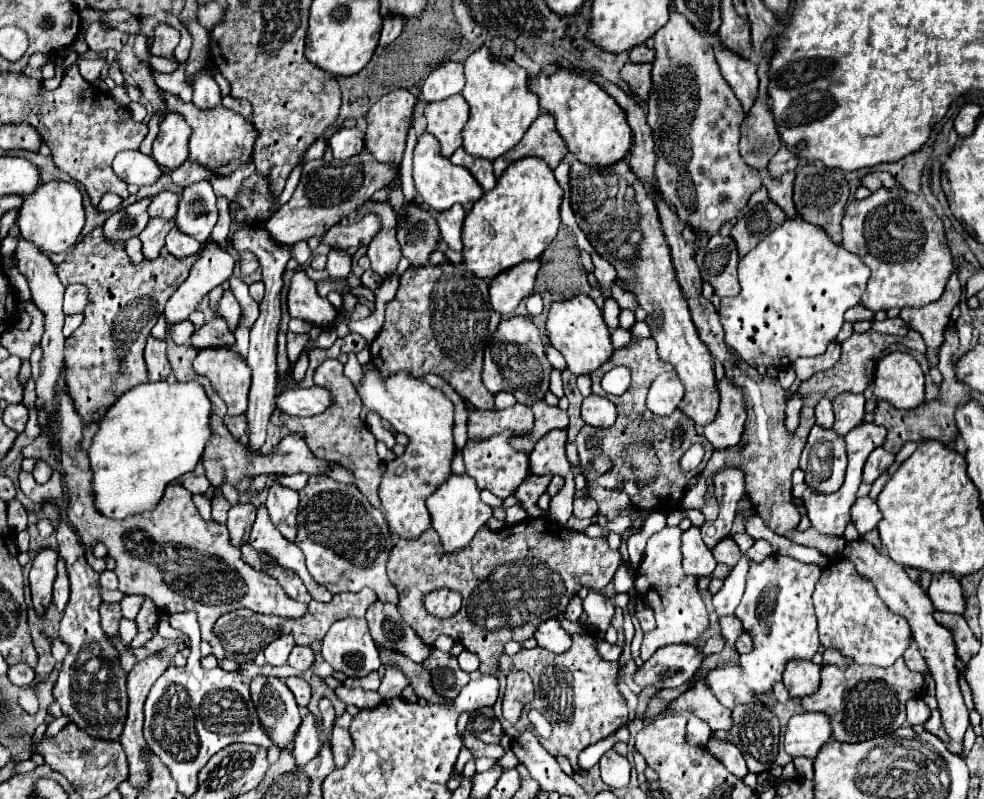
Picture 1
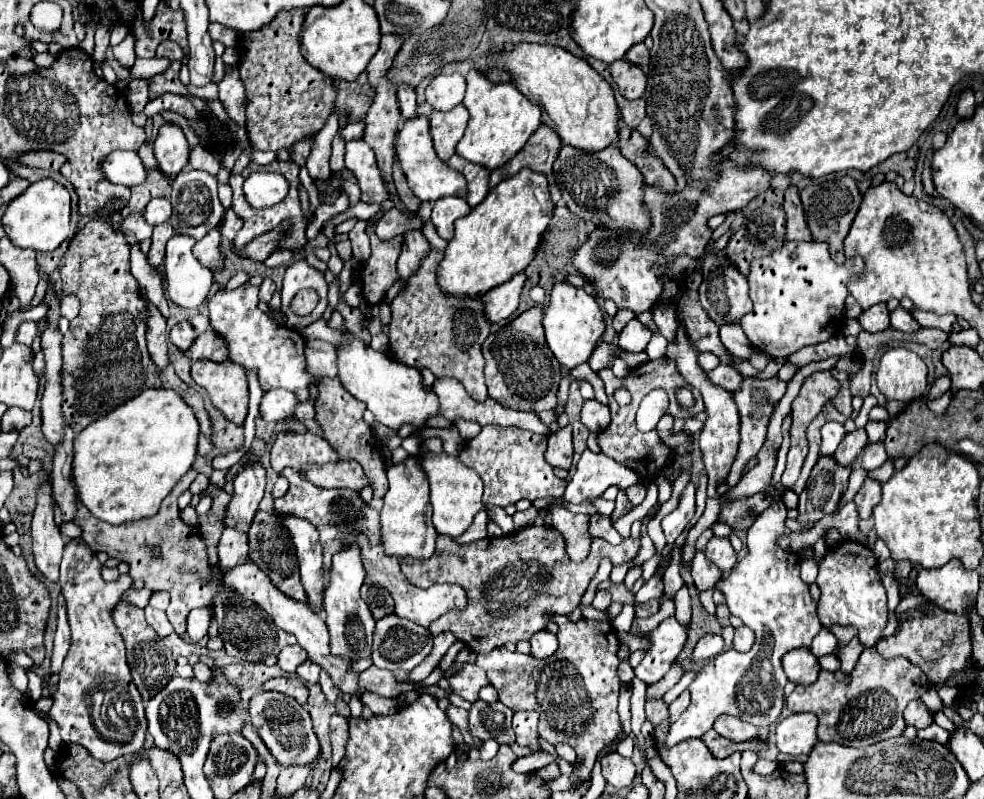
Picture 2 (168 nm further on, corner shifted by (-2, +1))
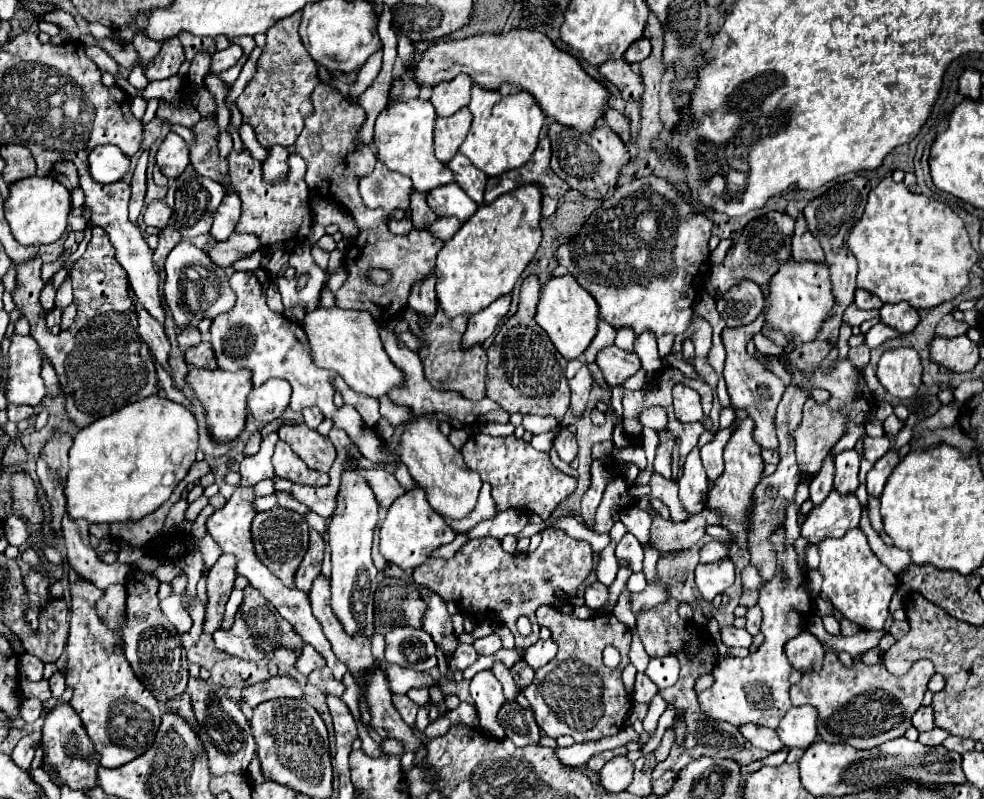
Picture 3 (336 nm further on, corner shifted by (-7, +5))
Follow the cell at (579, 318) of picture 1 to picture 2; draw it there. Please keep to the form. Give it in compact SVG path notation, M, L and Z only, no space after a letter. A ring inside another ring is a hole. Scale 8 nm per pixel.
M563 281L563 283L555 283L551 289L549 305L543 315L543 327L545 327L547 345L551 347L557 361L565 369L573 369L591 357L597 341L605 331L605 321L593 295L585 293L581 287L573 287Z

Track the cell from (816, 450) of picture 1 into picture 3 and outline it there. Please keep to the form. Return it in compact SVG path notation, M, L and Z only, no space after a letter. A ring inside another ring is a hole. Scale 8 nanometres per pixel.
M832 489L828 493L828 497L820 505L814 505L812 511L806 515L804 523L800 525L800 535L804 539L808 539L810 543L820 543L820 541L824 541L828 537L844 537L844 533L858 527L860 513L862 513L862 507L860 507L854 493L842 495L842 493L836 493L836 489Z

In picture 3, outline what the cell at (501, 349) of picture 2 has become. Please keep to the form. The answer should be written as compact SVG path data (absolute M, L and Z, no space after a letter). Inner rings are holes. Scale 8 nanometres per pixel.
M528 277L522 283L518 311L500 327L488 349L486 397L496 401L508 413L522 415L554 415L562 421L570 405L570 389L566 383L566 359L560 357L544 329L536 323L536 307L540 301L540 283Z

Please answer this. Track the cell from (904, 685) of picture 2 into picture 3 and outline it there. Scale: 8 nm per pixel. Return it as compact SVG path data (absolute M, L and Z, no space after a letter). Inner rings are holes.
M826 653L822 671L804 673L802 681L790 687L792 705L814 705L818 709L818 735L828 743L846 743L856 749L872 749L884 741L902 737L912 725L912 713L922 705L922 697L934 665L920 659L904 677L892 677L884 663L852 665L846 669L836 653Z

